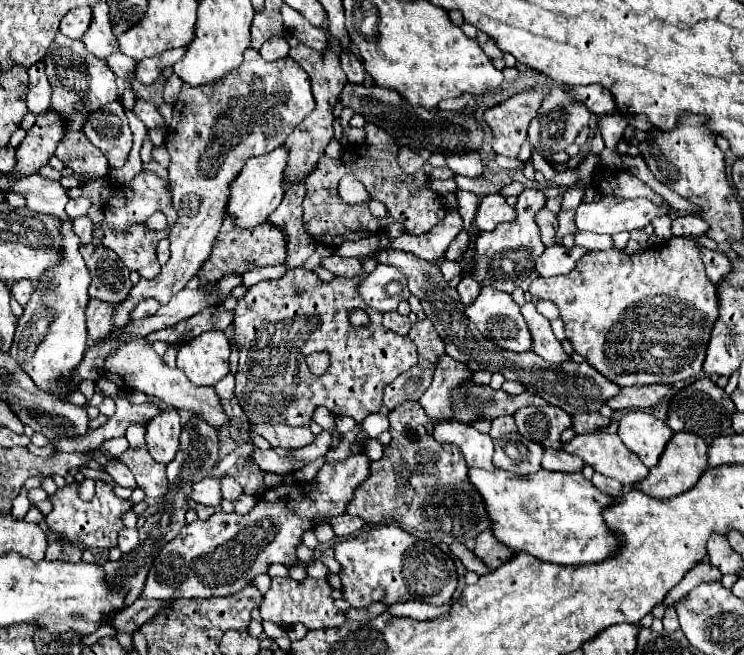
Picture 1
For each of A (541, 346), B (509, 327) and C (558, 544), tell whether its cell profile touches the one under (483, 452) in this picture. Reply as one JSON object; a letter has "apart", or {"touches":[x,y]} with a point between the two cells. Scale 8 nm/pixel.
{"A":"apart","B":"apart","C":{"touches":[482,468]}}

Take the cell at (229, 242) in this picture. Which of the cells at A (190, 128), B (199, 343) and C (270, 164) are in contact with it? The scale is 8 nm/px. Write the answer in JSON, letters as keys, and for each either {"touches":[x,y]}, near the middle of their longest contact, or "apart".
{"A":{"touches":[213,246]},"B":"apart","C":{"touches":[244,228]}}

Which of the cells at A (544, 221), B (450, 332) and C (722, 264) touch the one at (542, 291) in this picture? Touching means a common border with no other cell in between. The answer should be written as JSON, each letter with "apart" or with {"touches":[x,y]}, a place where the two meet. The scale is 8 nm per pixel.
{"A":"apart","B":{"touches":[602,374]},"C":{"touches":[704,266]}}

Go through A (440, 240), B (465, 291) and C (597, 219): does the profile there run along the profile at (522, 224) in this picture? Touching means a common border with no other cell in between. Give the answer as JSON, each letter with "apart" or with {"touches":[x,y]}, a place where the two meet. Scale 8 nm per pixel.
{"A":"apart","B":{"touches":[476,280]},"C":"apart"}

